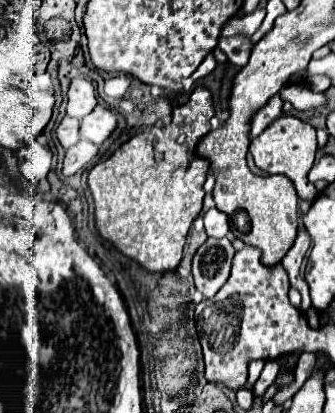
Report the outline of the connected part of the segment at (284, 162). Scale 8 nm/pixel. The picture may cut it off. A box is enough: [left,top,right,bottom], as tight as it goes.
[249,116,318,202]

